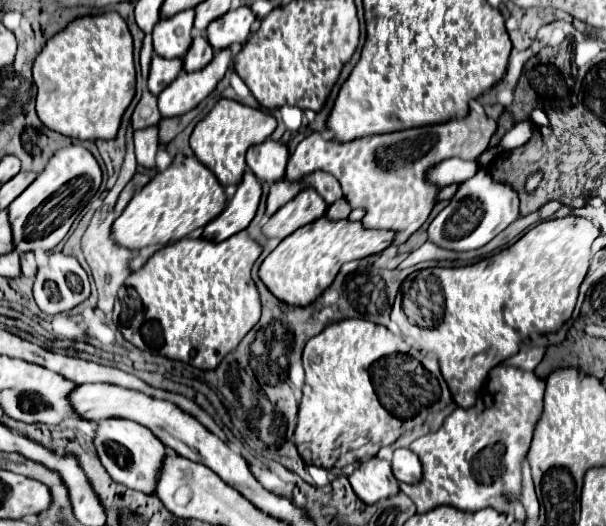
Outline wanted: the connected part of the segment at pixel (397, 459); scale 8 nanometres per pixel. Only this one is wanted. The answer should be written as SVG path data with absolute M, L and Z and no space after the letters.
M398 448L392 456L392 470L396 480L406 484L416 484L422 478L422 466L410 448Z

